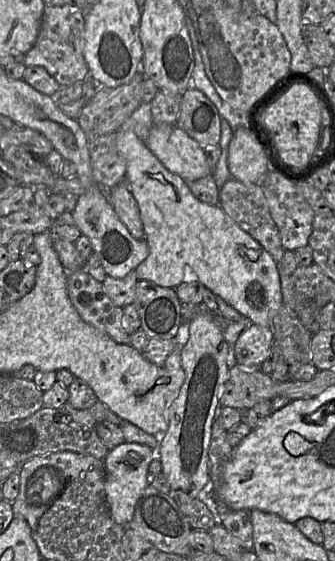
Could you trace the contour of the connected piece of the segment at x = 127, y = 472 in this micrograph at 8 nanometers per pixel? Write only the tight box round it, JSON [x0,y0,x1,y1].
[103,443,153,526]

